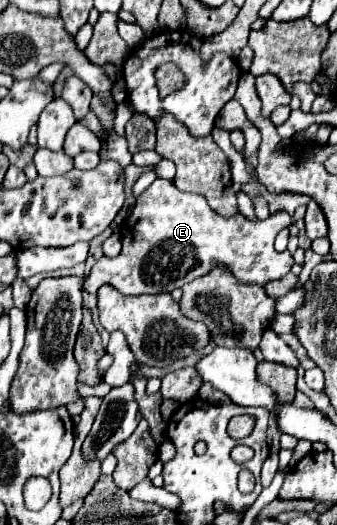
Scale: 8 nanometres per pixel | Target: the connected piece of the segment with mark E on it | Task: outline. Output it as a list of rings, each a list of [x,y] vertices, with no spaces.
[[[156,178],[148,186],[146,192],[136,200],[134,210],[126,220],[130,236],[122,236],[122,252],[114,258],[106,256],[100,258],[92,266],[92,270],[84,282],[84,288],[90,294],[96,294],[96,290],[102,284],[112,284],[122,294],[162,294],[162,292],[172,292],[174,288],[182,288],[184,284],[192,282],[194,278],[212,272],[212,268],[228,268],[240,282],[266,286],[272,280],[284,278],[294,264],[290,252],[274,250],[276,234],[290,224],[292,224],[292,216],[286,210],[278,210],[278,212],[270,214],[266,220],[258,220],[258,218],[248,220],[242,212],[238,212],[230,218],[222,216],[208,206],[204,196],[180,192],[174,182]]]

